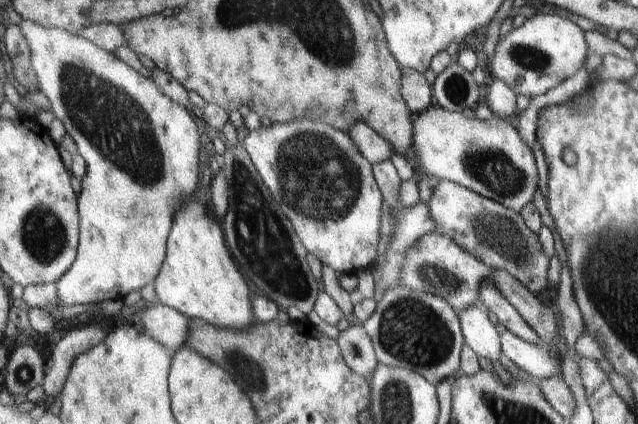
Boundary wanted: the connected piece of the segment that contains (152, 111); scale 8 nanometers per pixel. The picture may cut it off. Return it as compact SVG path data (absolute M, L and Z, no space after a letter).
M23 18L21 31L25 34L25 39L29 42L30 50L32 51L31 61L34 67L40 91L50 100L52 104L51 111L55 117L59 118L65 124L68 134L73 137L78 145L80 154L87 161L87 175L85 179L81 180L81 195L78 196L78 206L80 209L81 223L80 223L80 246L78 249L78 258L75 260L73 267L59 281L56 281L58 299L64 305L81 305L83 303L103 303L109 299L125 300L129 293L139 292L147 285L155 285L157 276L162 270L162 265L166 263L168 258L168 239L170 238L170 231L174 226L175 214L178 209L190 198L191 194L195 194L201 186L200 182L202 173L199 172L201 167L201 135L197 129L195 119L189 115L189 111L181 104L174 102L167 95L157 87L157 84L152 79L147 79L132 67L129 67L117 53L107 51L99 47L87 38L81 36L74 36L68 31L61 28L46 28L37 22Z

